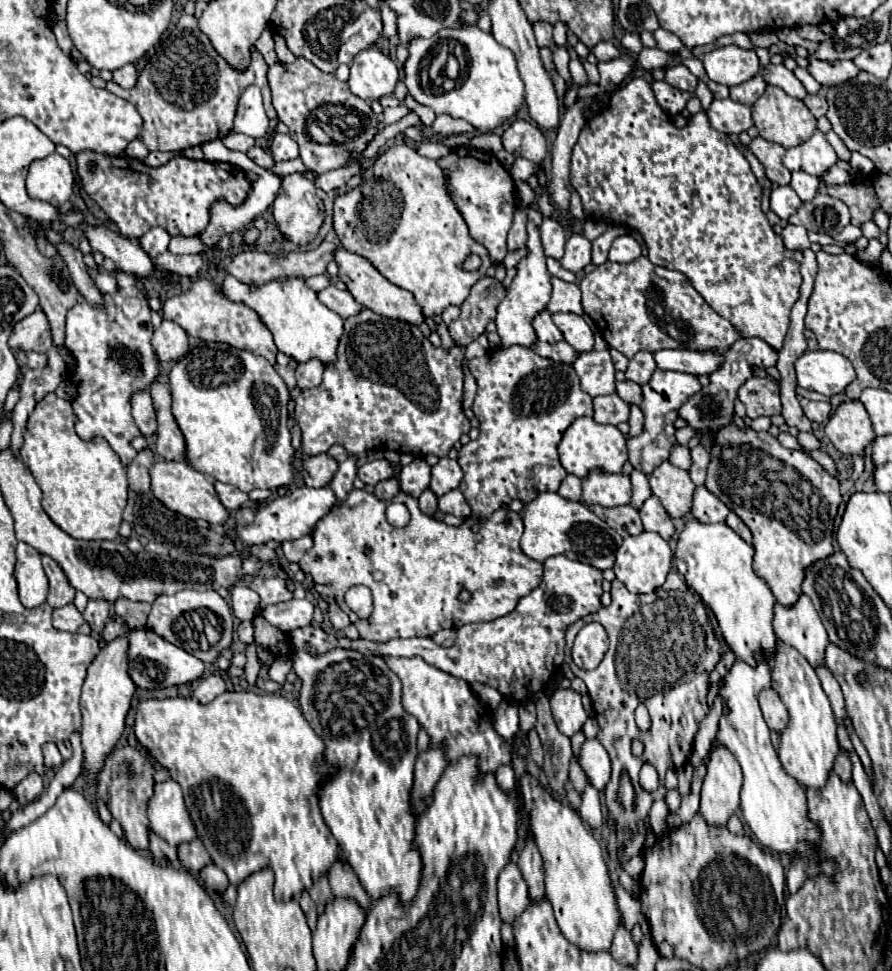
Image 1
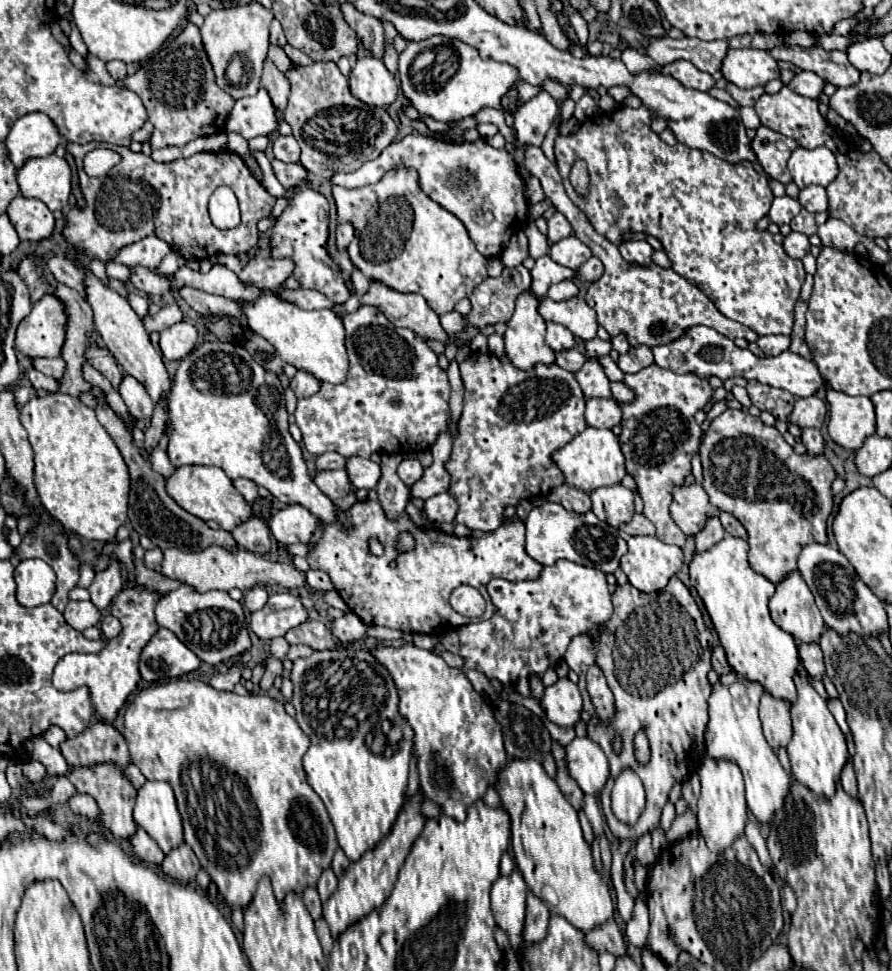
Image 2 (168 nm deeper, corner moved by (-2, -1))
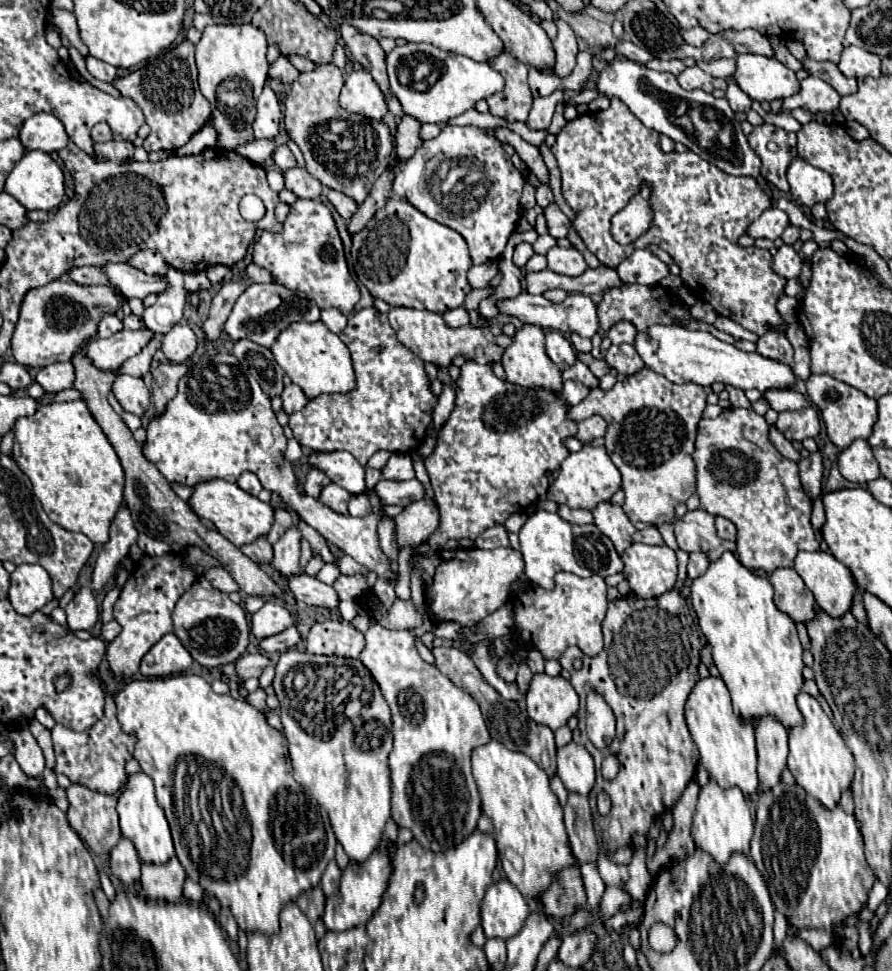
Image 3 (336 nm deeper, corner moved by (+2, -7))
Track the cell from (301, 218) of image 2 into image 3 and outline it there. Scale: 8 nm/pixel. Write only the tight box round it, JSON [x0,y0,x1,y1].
[253,199,359,315]

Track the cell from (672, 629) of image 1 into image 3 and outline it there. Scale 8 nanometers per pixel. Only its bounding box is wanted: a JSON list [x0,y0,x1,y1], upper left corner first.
[559,593,701,849]

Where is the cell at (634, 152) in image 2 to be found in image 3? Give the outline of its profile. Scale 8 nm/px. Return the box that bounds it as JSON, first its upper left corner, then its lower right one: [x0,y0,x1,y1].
[551,99,787,335]

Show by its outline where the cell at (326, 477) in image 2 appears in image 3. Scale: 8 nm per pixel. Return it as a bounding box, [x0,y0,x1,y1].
[319,483,351,513]

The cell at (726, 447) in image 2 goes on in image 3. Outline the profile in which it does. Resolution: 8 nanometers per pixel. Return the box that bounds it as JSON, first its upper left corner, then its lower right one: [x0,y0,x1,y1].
[695,409,819,575]

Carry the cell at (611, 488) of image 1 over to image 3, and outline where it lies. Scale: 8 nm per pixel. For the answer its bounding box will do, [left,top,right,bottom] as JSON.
[593,501,635,553]

